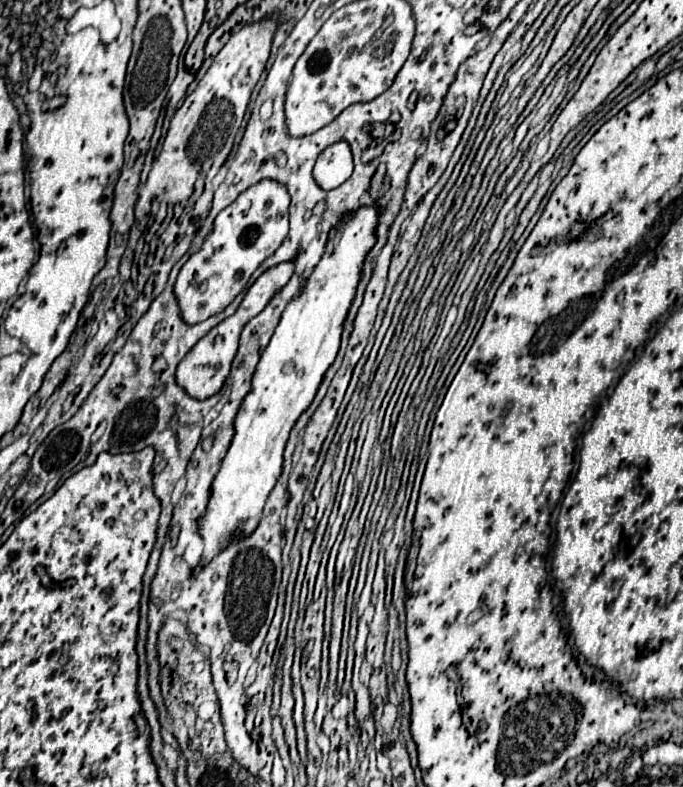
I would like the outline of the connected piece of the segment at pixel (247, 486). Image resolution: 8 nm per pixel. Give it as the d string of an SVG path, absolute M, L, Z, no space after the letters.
M361 207L353 217L341 221L333 229L327 241L327 251L309 275L303 291L285 307L253 375L253 389L243 399L235 417L231 447L213 481L207 513L199 521L199 533L205 539L205 553L197 571L229 543L233 531L251 533L257 527L265 499L281 475L283 449L289 431L313 401L325 371L339 351L341 325L355 295L365 253L375 243L375 225L377 207Z

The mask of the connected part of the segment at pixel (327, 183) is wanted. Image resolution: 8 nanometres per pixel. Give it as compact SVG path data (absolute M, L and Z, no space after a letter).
M339 141L331 147L327 147L315 163L313 179L317 185L325 191L339 187L345 183L353 173L353 157L349 151L349 145L345 141Z

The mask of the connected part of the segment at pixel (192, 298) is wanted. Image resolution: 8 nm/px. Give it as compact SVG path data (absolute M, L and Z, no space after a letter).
M259 181L243 191L217 219L203 247L181 267L175 283L181 317L193 325L221 313L245 287L251 273L279 247L287 235L289 193L275 181Z

